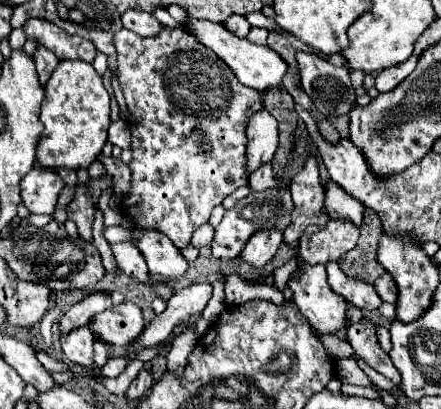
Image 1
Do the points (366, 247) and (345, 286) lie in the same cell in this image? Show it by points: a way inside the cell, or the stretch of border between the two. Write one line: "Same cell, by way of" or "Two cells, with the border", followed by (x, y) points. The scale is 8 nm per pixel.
Two cells, with the border (337, 262), (343, 273), (346, 273), (349, 277), (374, 285)

